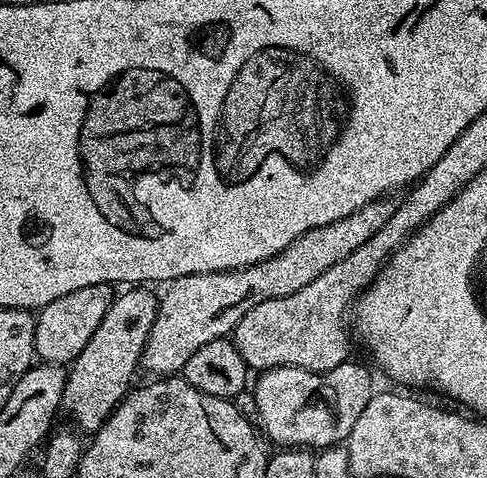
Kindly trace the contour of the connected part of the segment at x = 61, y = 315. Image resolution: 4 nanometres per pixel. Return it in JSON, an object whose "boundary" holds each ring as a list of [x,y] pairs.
{"boundary":[[[109,283],[84,285],[84,289],[72,289],[56,301],[48,301],[36,314],[34,321],[34,354],[43,363],[69,365],[82,352],[84,345],[92,341],[104,313],[113,305],[116,291]]]}

